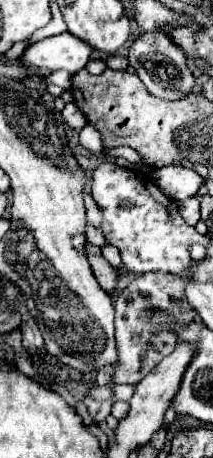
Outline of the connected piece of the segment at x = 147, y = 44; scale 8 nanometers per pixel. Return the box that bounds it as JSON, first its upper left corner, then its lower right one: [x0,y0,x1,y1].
[128,32,196,100]

